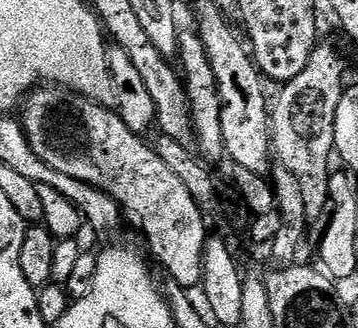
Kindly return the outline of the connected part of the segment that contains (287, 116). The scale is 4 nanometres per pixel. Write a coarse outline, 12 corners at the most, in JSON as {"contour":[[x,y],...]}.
{"contour":[[320,44],[272,106],[272,150],[310,192],[331,173],[342,62]]}

